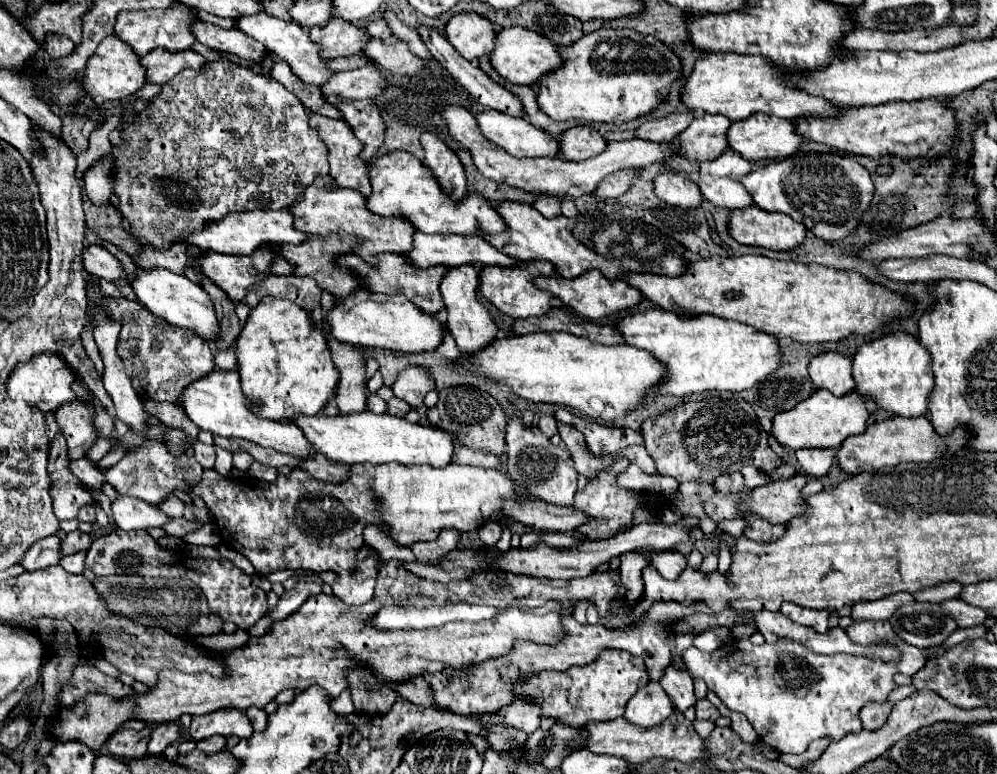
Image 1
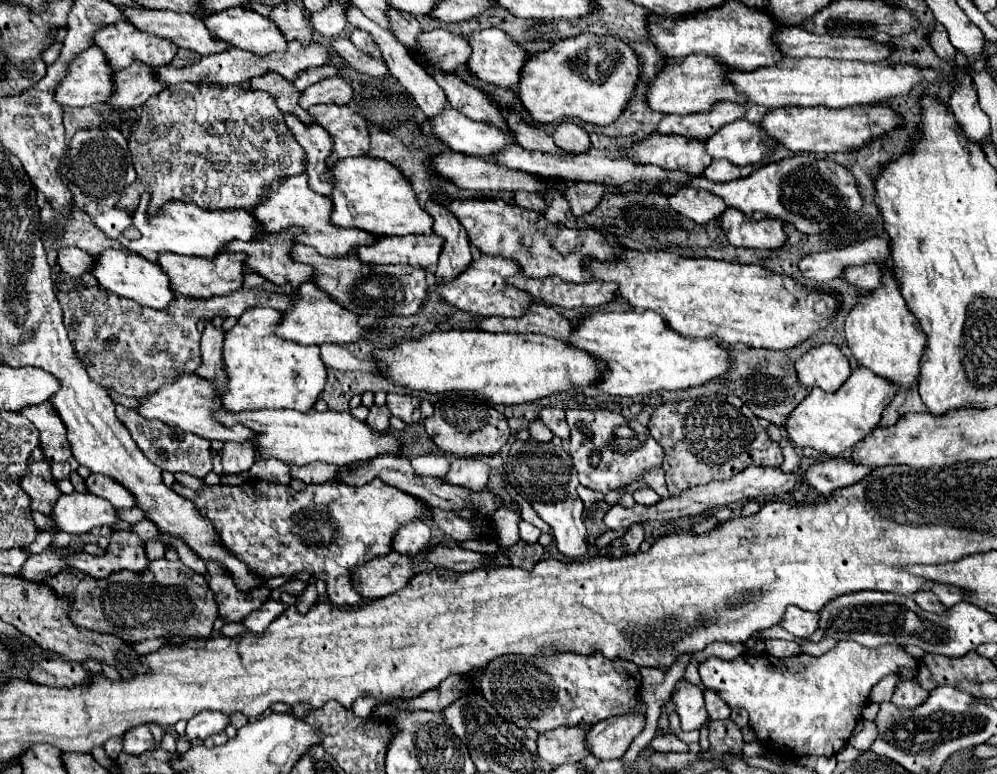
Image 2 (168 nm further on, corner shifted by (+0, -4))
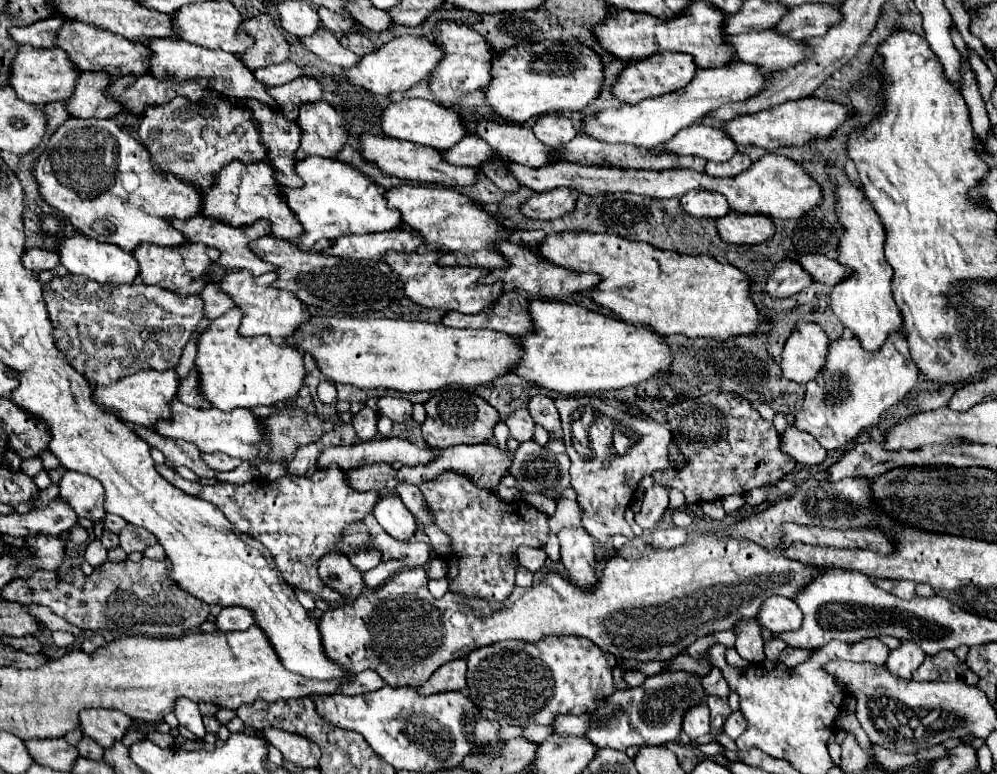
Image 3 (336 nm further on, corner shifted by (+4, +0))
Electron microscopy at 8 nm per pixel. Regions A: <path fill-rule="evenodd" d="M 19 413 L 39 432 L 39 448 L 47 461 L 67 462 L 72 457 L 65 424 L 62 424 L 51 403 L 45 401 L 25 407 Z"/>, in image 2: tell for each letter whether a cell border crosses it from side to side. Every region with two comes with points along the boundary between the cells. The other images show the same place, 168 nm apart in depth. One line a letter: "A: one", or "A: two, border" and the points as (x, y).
A: one

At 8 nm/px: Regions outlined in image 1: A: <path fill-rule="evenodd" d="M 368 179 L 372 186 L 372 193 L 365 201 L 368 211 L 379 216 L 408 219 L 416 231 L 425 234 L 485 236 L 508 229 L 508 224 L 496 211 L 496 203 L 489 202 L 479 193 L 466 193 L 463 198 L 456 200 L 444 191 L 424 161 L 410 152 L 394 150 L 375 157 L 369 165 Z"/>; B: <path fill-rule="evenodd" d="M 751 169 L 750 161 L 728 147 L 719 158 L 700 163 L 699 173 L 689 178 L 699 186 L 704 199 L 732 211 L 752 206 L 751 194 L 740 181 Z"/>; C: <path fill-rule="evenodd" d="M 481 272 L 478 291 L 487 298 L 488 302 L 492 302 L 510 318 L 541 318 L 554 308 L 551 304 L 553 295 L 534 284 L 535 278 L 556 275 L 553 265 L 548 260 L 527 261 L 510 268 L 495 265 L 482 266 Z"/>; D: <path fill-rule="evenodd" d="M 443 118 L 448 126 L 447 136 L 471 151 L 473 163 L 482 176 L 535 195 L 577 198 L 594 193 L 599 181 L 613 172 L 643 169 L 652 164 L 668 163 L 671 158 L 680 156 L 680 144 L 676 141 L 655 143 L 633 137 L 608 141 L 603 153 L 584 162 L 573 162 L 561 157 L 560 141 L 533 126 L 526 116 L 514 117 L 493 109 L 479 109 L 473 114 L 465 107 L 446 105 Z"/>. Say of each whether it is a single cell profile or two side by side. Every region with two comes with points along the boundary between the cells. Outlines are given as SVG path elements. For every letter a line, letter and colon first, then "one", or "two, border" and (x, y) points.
A: one
B: two, border (699, 173), (726, 176), (739, 181)
C: one
D: two, border (474, 114), (480, 133), (510, 155), (516, 157), (560, 156)

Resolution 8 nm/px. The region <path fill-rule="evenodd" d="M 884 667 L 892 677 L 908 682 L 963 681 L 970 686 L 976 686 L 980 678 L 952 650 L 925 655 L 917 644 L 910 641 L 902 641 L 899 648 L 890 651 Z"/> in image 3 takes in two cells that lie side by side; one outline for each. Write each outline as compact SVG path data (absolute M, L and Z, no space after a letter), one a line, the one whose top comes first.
M902 641L899 648L890 651L884 667L896 679L914 681L914 671L925 661L925 652L910 641Z
M952 650L925 655L923 664L914 671L914 681L963 681L976 686L979 678Z

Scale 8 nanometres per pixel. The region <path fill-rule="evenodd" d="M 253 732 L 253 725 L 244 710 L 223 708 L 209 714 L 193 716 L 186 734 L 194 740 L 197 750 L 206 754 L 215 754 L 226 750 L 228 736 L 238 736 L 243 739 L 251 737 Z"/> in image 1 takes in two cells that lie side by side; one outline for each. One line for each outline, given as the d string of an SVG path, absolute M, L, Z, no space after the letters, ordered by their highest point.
M223 708L209 714L193 716L186 734L197 743L217 735L225 739L228 736L238 736L243 739L251 737L253 732L253 725L249 722L244 710Z
M213 736L212 738L207 738L205 740L200 740L196 743L197 750L206 752L206 754L215 754L215 752L220 752L221 750L226 750L226 739L223 736Z

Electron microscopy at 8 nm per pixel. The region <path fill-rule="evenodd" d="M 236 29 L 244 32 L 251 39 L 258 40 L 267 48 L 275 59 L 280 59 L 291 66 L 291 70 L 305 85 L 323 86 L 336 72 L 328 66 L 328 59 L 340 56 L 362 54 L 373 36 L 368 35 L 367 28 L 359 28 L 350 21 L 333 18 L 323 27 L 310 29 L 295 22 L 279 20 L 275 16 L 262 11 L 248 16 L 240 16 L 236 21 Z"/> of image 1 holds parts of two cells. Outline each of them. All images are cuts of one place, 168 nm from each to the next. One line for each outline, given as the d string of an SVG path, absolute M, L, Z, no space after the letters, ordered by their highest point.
M262 11L248 16L240 16L236 21L236 29L244 32L244 35L251 39L258 40L275 59L289 64L294 74L305 85L323 86L336 73L329 68L328 59L320 56L320 45L311 39L309 29L295 22L279 20L279 18Z
M333 18L323 27L309 29L311 39L320 45L320 56L324 59L335 59L340 56L362 54L363 49L369 44L373 36L368 35L367 28L359 28L350 21Z

